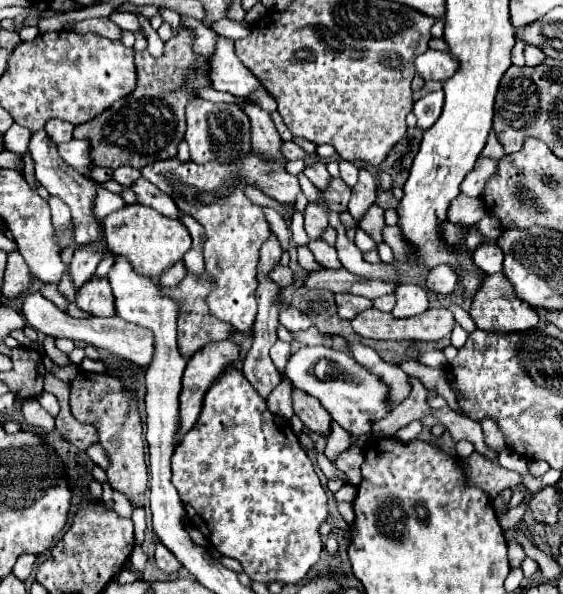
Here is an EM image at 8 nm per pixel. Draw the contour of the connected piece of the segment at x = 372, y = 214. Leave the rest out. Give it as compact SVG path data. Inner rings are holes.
M371 205L371 207L367 209L367 213L361 217L359 225L361 225L361 229L363 229L365 233L369 233L377 243L383 241L383 239L381 239L381 229L385 227L385 221L383 221L383 209L381 209L379 205Z

